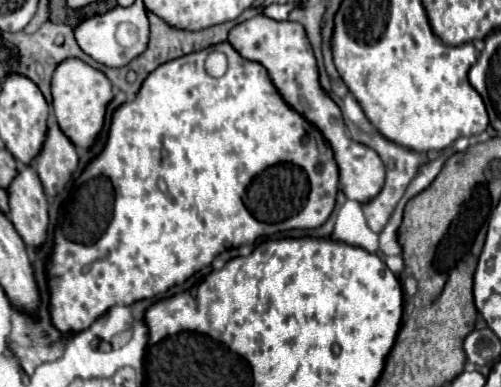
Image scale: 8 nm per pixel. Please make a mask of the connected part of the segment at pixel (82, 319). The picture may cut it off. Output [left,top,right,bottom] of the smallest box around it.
[48,43,338,335]

